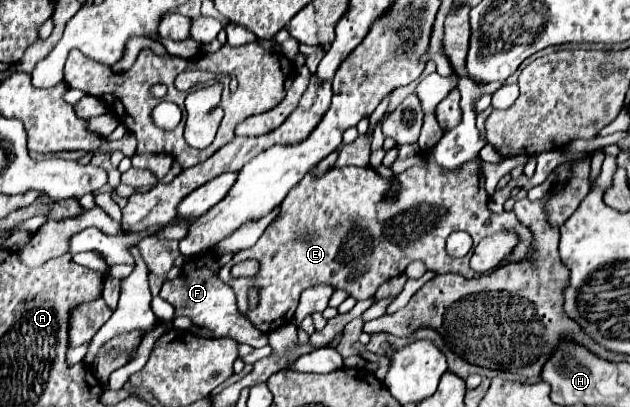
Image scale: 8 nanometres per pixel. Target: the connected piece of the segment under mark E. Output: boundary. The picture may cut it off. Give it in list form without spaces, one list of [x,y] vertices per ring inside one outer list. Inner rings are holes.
[[[428,159],[426,167],[414,165],[400,173],[398,179],[402,193],[398,199],[388,201],[388,185],[372,167],[334,167],[322,177],[310,171],[302,179],[302,185],[288,193],[280,205],[280,213],[258,243],[238,251],[230,263],[220,269],[218,277],[234,289],[238,309],[242,309],[262,333],[268,333],[292,321],[298,297],[306,287],[330,285],[346,291],[356,301],[366,301],[374,297],[382,283],[402,275],[412,261],[422,261],[426,269],[436,275],[454,271],[464,277],[476,277],[468,265],[470,253],[464,259],[452,259],[444,251],[446,237],[456,229],[470,233],[474,247],[484,237],[512,231],[518,235],[518,247],[510,253],[509,261],[521,261],[530,253],[532,235],[520,225],[516,215],[512,211],[492,213],[488,209],[488,195],[478,163],[472,161],[454,171],[446,171]],[[250,257],[260,261],[260,273],[254,279],[234,279],[230,267]],[[250,291],[258,291],[256,309],[248,309]]]

